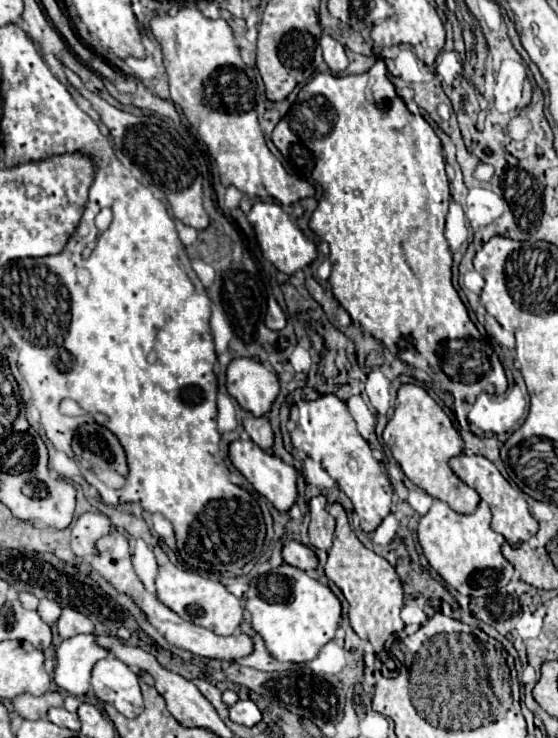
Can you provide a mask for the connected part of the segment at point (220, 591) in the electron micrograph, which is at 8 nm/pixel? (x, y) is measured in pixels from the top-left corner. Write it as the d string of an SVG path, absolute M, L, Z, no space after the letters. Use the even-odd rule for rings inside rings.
M160 546L154 548L154 554L156 554L156 560L158 560L156 594L158 594L158 600L164 606L168 606L180 618L194 622L198 626L204 626L204 628L220 634L220 636L230 636L238 630L242 616L244 616L244 608L242 608L240 598L230 594L224 584L220 584L218 580L211 576L174 566Z

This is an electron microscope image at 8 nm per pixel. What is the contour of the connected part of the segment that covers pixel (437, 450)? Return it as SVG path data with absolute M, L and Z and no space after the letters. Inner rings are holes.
M402 384L398 390L398 406L384 428L384 442L390 448L394 460L402 466L404 474L432 498L446 502L460 514L476 510L480 496L476 490L466 486L448 466L452 456L462 454L464 440L454 428L448 414L430 398L430 394L416 384Z

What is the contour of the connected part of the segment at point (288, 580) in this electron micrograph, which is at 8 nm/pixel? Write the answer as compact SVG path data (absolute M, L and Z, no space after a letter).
M282 564L270 574L254 578L244 594L244 606L252 614L252 628L262 636L268 652L280 662L310 662L330 642L340 624L342 606L334 592L306 572Z

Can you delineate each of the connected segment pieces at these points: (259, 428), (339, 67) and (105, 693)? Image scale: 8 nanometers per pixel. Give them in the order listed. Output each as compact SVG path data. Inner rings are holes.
M248 414L244 420L242 420L242 426L246 430L246 434L252 438L254 444L258 444L262 450L268 450L274 442L274 434L272 434L272 428L270 428L270 422L266 416L262 418L256 418L252 414Z
M324 32L320 44L322 44L324 60L326 60L328 68L330 68L330 72L334 72L334 74L344 72L346 66L348 66L348 58L346 58L346 50L344 50L344 46L342 46L338 40L334 40L328 32Z
M113 654L94 664L90 684L100 702L116 706L126 718L136 718L144 710L138 674Z

